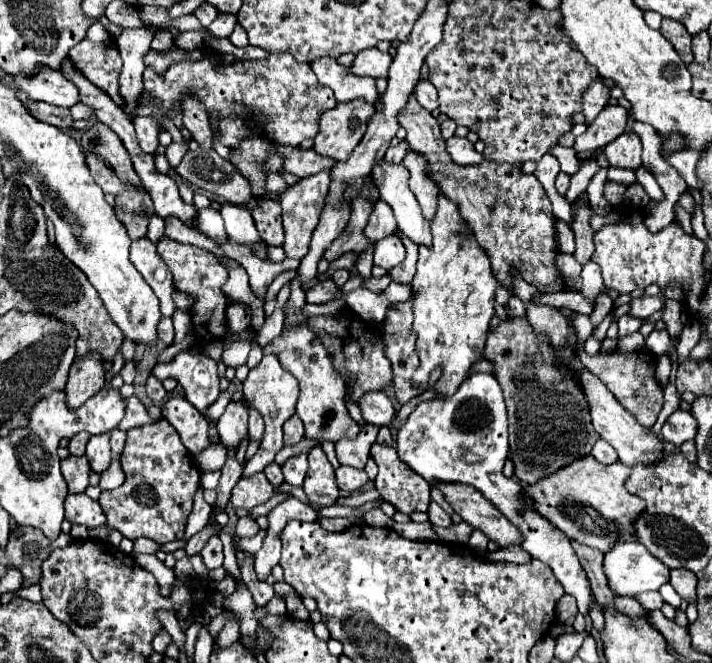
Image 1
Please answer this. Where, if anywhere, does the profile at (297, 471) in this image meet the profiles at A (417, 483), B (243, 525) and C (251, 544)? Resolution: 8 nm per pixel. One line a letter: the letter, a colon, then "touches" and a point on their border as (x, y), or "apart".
A: apart
B: apart
C: apart

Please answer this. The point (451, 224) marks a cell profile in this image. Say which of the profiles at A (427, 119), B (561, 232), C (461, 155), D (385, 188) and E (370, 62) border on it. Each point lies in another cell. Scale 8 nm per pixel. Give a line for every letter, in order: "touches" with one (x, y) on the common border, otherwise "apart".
A: touches (488, 256)
B: apart
C: apart
D: touches (431, 237)
E: apart

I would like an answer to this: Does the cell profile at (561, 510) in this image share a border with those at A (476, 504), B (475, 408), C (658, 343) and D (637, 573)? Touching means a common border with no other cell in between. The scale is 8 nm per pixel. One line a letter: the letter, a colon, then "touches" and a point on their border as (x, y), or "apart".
A: apart
B: touches (551, 522)
C: apart
D: touches (619, 540)

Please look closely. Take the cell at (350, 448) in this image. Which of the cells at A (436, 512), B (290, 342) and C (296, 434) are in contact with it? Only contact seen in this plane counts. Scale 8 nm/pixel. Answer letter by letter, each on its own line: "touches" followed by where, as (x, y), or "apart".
A: apart
B: touches (349, 437)
C: apart

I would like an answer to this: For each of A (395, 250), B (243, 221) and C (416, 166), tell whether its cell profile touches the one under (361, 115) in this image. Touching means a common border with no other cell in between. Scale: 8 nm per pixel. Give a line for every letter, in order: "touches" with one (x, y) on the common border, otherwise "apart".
A: apart
B: apart
C: apart

